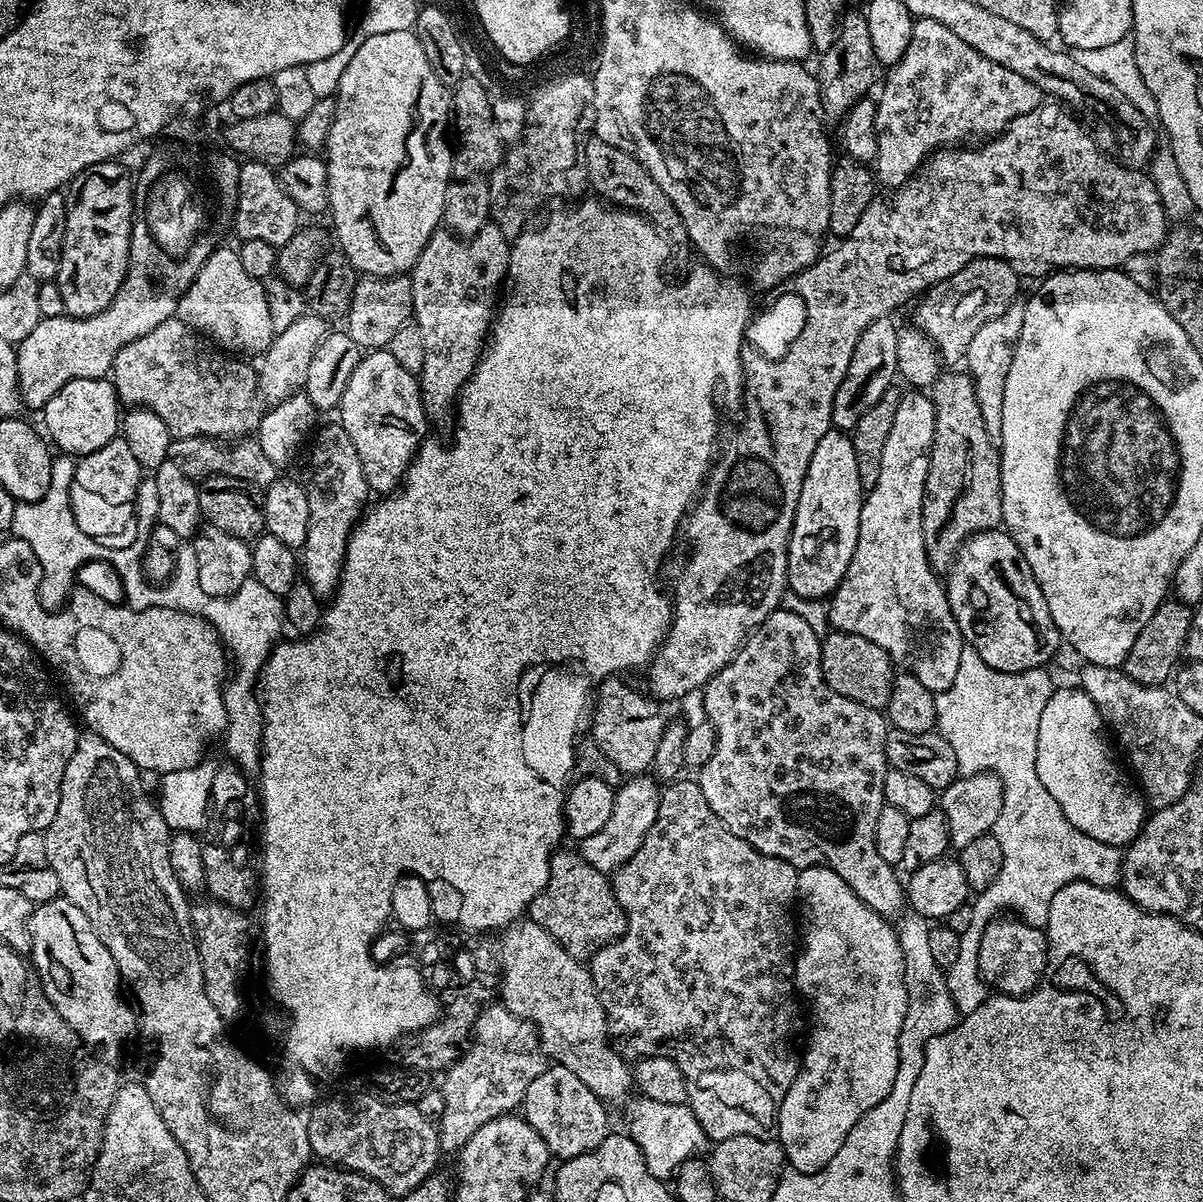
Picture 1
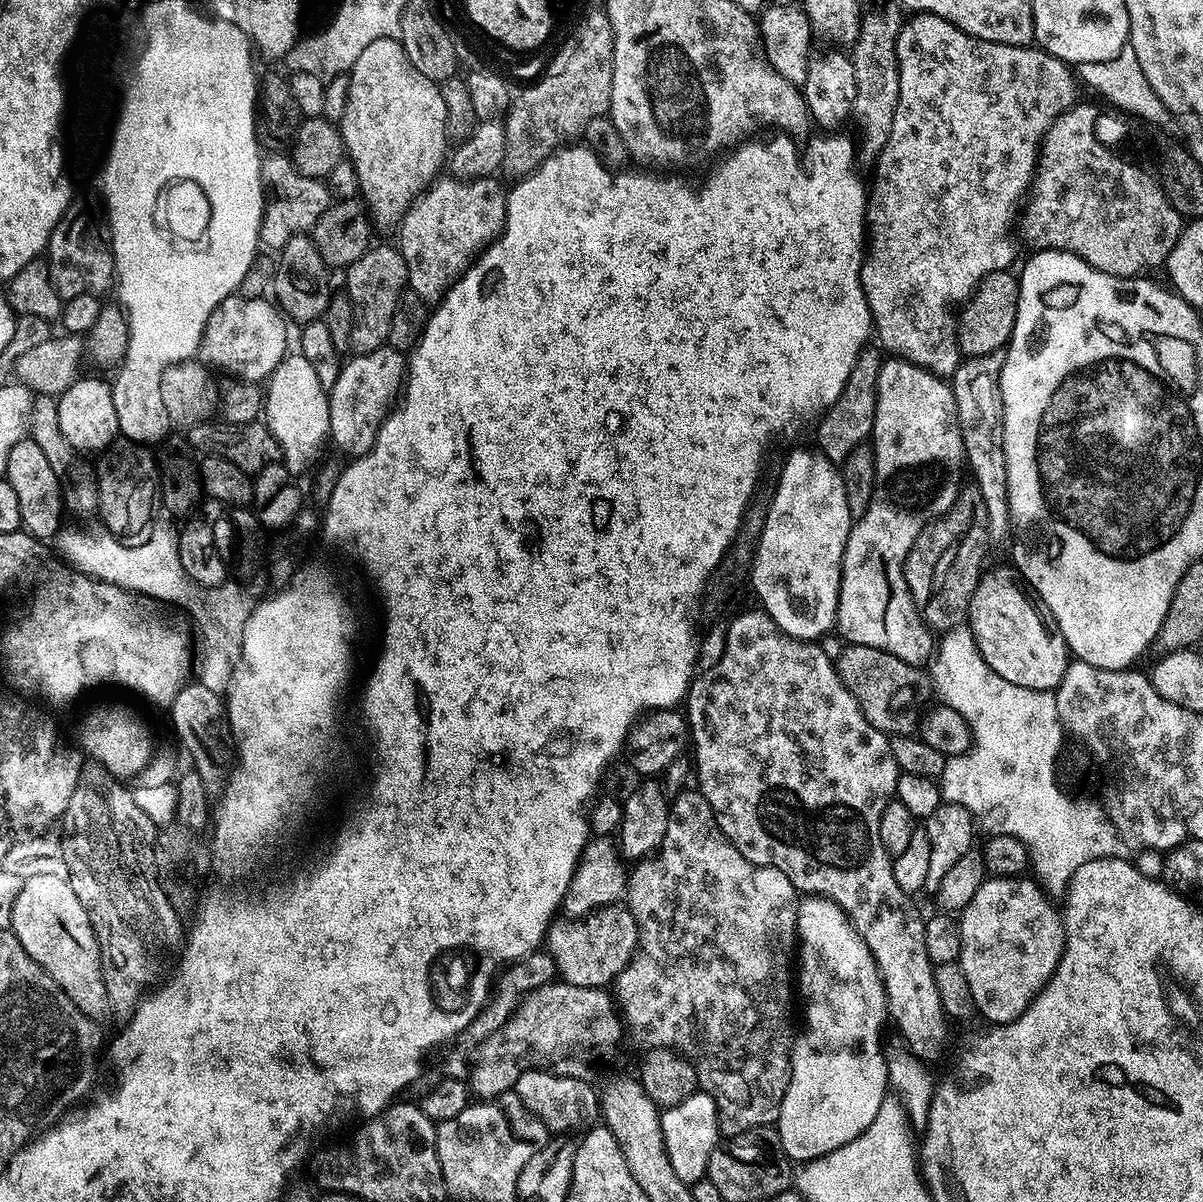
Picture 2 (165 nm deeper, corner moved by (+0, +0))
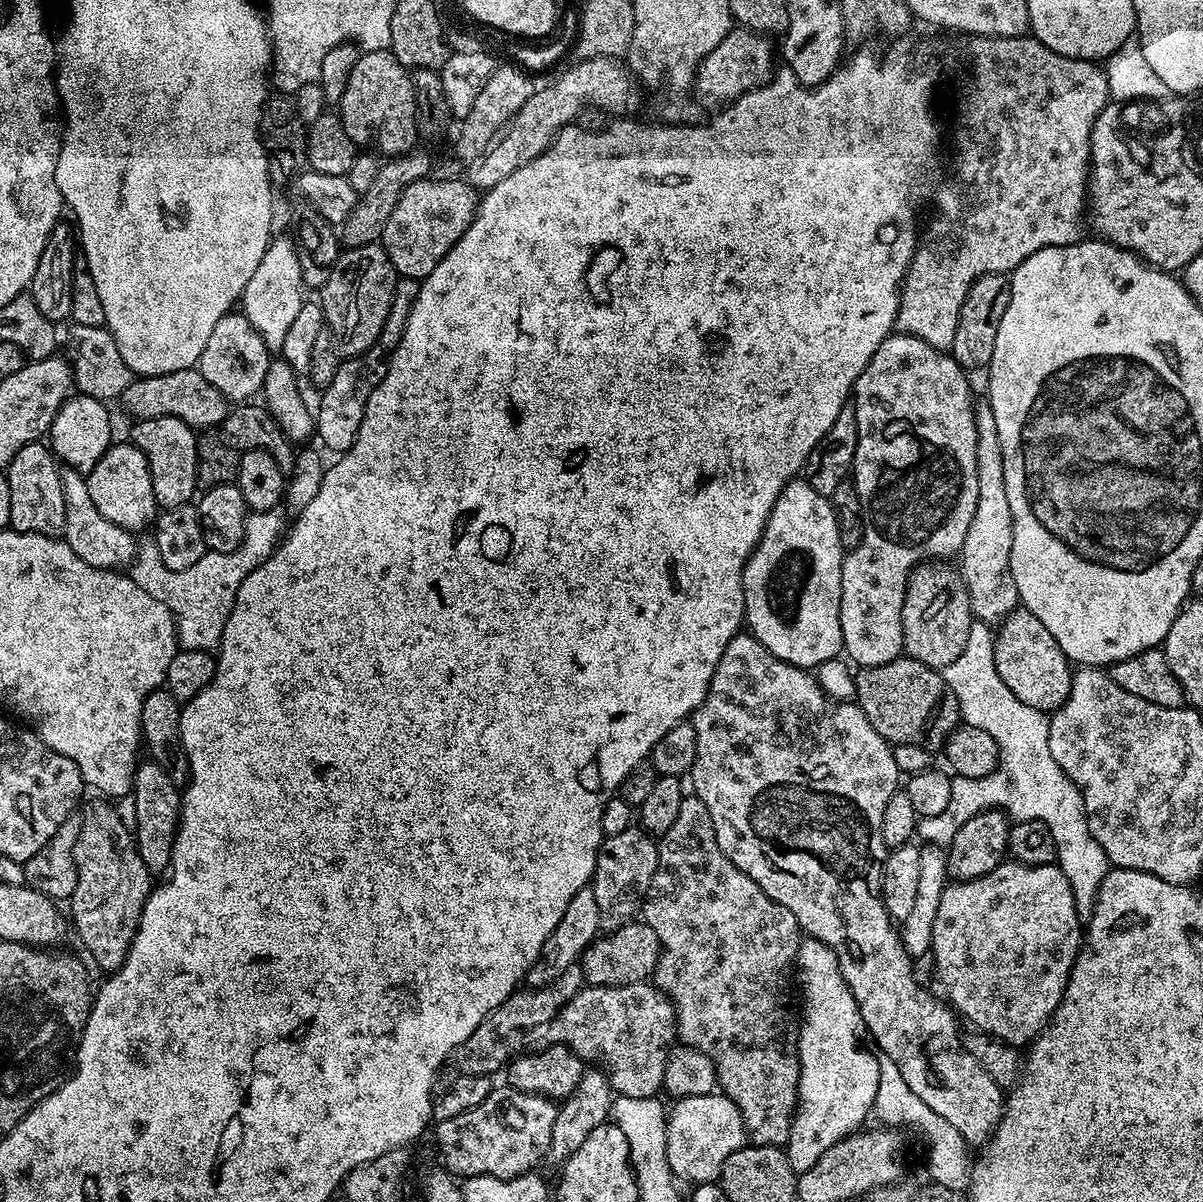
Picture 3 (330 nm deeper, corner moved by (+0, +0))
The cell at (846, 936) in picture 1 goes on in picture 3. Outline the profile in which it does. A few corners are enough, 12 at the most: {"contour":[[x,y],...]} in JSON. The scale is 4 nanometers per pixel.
{"contour":[[801,939],[799,1174],[870,1116],[880,1062],[837,949]]}

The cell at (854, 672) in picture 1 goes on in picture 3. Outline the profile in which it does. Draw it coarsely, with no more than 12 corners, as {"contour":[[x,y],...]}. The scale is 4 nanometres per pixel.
{"contour":[[901,654],[854,676],[889,744],[940,750],[961,723],[937,669]]}

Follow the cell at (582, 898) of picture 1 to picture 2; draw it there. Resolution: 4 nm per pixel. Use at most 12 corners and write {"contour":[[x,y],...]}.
{"contour":[[623,903],[553,919],[563,983],[604,988],[638,951]]}

